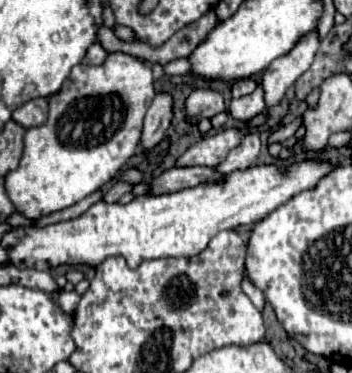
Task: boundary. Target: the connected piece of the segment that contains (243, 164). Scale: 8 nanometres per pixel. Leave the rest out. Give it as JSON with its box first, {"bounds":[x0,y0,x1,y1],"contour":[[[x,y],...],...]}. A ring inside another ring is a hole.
{"bounds":[217,132,261,174],"contour":[[[257,132],[247,134],[243,138],[243,142],[227,154],[227,158],[217,166],[217,170],[221,174],[229,174],[233,170],[245,170],[245,168],[253,166],[255,158],[259,156],[259,146],[261,146],[259,134]]]}

